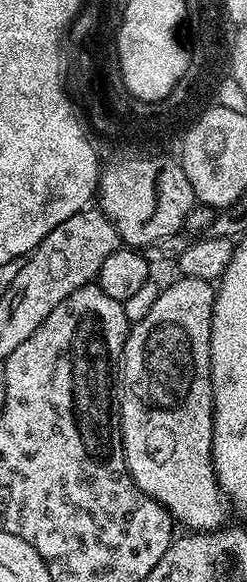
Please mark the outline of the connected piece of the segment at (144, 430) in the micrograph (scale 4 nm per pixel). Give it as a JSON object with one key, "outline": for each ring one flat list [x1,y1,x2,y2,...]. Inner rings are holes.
{"outline":[[180,276,178,280,179,281,173,282,172,285,168,287,168,289,161,290,159,293,159,298,157,298,156,301,148,307,147,314,145,314,144,317,136,323,136,325,134,322,134,324,132,324,127,330,127,338,125,339,125,343,123,344,123,360,121,362,121,377,123,373,123,385,121,381,121,392,118,394,117,397,117,404,119,406,119,426,121,427,121,431,123,432,123,450,125,451,127,466,129,467,129,471,131,472,131,478,133,478,133,480,137,483,137,487,141,491,145,491,145,495,149,495,157,503,161,503,162,505,164,505,164,507,166,507,166,509,171,512,172,518,174,518,174,520,178,522,180,526,187,525,183,527,186,527,188,530,191,531,218,531,228,524,227,509,229,510,229,502,227,500,227,494,224,493,223,488,219,486,219,481,215,478,215,464,213,463,213,459,211,458,211,444,213,443,213,419,215,418,213,387,211,386,211,316,213,315,213,307,215,306,216,286,212,284,212,282,206,281,205,279,193,279,192,277]]}

